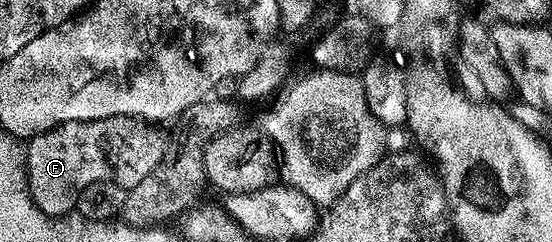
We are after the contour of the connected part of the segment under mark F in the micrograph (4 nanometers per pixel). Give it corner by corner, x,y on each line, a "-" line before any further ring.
98,118
85,122
64,122
30,139
26,146
28,190
47,214
73,213
76,201
86,188
98,180
117,182
130,188
139,184
164,159
164,134
156,126
138,118

